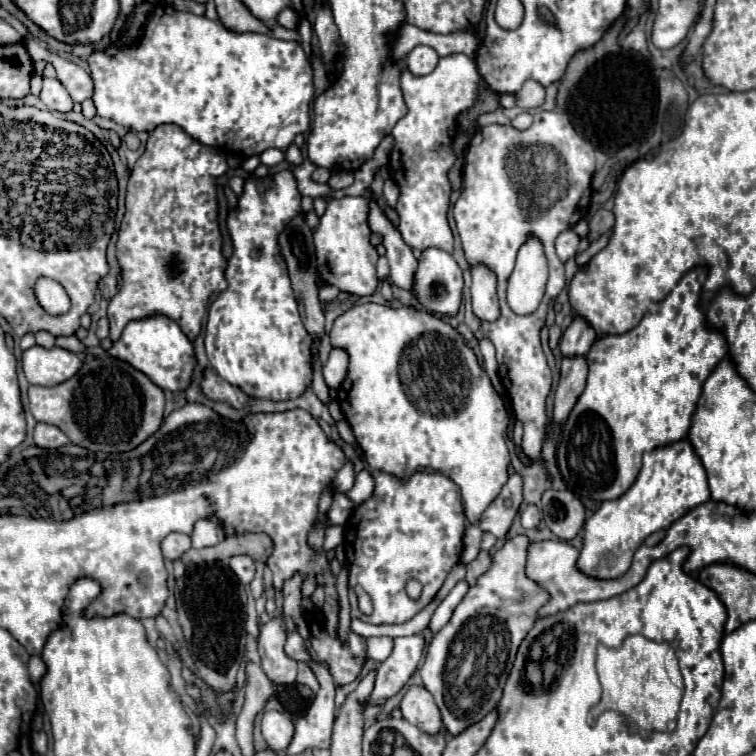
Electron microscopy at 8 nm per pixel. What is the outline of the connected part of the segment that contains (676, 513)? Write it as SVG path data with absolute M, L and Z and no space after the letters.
M687 438L653 448L643 456L643 468L635 484L623 496L603 502L601 508L585 522L583 548L577 562L579 570L593 578L621 578L621 574L629 570L635 550L649 534L667 530L675 520L709 498L705 468Z

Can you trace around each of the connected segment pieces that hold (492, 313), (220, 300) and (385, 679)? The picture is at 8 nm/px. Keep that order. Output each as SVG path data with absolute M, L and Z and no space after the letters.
M485 264L471 266L471 302L475 316L481 320L493 322L493 318L501 314L497 302L497 278Z
M283 170L275 176L267 176L263 180L257 180L257 178L249 178L243 186L243 196L239 198L239 208L237 210L231 210L229 212L229 218L227 218L227 226L229 226L229 234L231 234L231 240L233 240L233 256L229 260L229 266L225 270L225 278L229 282L227 290L221 292L217 296L217 300L211 304L209 308L209 320L207 320L207 334L205 334L205 348L207 348L207 356L209 356L209 362L213 366L213 370L223 378L227 380L231 386L237 386L241 388L247 396L253 396L253 398L265 398L265 400L289 400L289 398L297 398L301 396L309 386L311 386L311 334L305 330L303 322L301 322L301 316L299 316L299 310L297 310L297 300L295 300L295 294L293 294L293 288L291 288L291 282L289 276L285 274L285 260L281 258L281 250L277 250L277 230L281 230L281 226L285 226L285 222L289 222L289 218L293 218L293 214L297 214L301 208L301 194L297 192L297 184L295 184L295 178L289 170Z
M423 634L395 638L395 648L391 656L379 666L375 688L367 702L383 704L387 698L395 696L405 686L405 682L411 678L411 674L417 670L423 648L425 648Z

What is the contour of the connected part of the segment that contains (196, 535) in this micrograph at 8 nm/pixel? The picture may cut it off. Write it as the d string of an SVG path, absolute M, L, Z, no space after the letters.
M199 520L195 524L195 530L191 534L193 548L205 548L205 546L215 546L221 540L221 530L213 520Z

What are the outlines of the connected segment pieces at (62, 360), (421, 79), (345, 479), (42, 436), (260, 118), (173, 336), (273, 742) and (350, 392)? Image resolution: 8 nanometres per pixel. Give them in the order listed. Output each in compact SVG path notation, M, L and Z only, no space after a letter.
M33 346L23 352L23 372L35 386L57 386L77 374L79 368L79 356L59 346L51 350Z
M449 54L439 58L437 68L427 76L415 76L409 70L401 70L401 90L407 106L407 114L395 124L393 150L391 150L391 176L401 188L395 210L399 212L399 232L407 246L417 250L441 248L453 252L453 234L447 222L451 184L447 172L455 162L451 150L453 136L457 132L457 116L471 108L477 98L477 84L481 76L475 60L465 54Z
M345 464L337 472L337 478L335 478L333 486L335 486L337 492L349 492L351 486L353 486L353 480L355 480L355 466L353 464Z
M43 422L35 426L33 438L35 438L35 446L39 448L61 448L69 444L69 438L57 426L43 424Z
M165 2L157 4L149 16L139 46L121 48L115 56L93 52L87 64L95 82L93 102L97 116L109 118L131 132L151 132L161 124L177 124L205 146L251 158L261 156L269 148L285 152L295 136L307 132L311 126L309 104L315 98L313 68L299 42L285 42L257 32L233 32L219 20L179 12Z
M149 316L143 320L133 320L125 326L121 338L109 350L111 356L129 362L133 368L141 370L149 376L159 388L169 392L181 392L191 386L193 370L195 370L195 348L181 332L181 328L167 316Z
M267 710L261 718L261 732L263 732L265 744L277 754L281 754L285 746L289 746L293 738L293 730L295 730L293 720L277 710Z
M373 302L355 304L341 314L329 336L331 346L341 346L349 354L349 372L337 390L337 402L369 468L401 480L407 480L417 468L433 468L449 476L461 488L467 520L477 524L481 510L497 498L509 478L509 450L503 438L509 424L509 412L465 340L435 314L415 308L395 310Z

